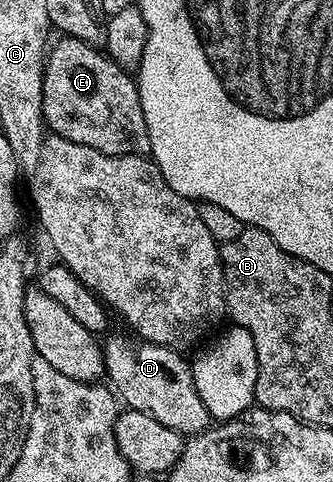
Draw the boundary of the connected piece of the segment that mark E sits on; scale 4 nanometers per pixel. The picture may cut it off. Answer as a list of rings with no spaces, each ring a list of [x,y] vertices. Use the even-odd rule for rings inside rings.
[[[64,35],[50,45],[43,66],[43,119],[46,127],[56,136],[64,136],[73,142],[81,142],[93,150],[101,150],[110,156],[138,156],[151,147],[149,130],[145,126],[145,114],[141,110],[138,83],[132,73],[111,61],[106,51],[77,38]]]

